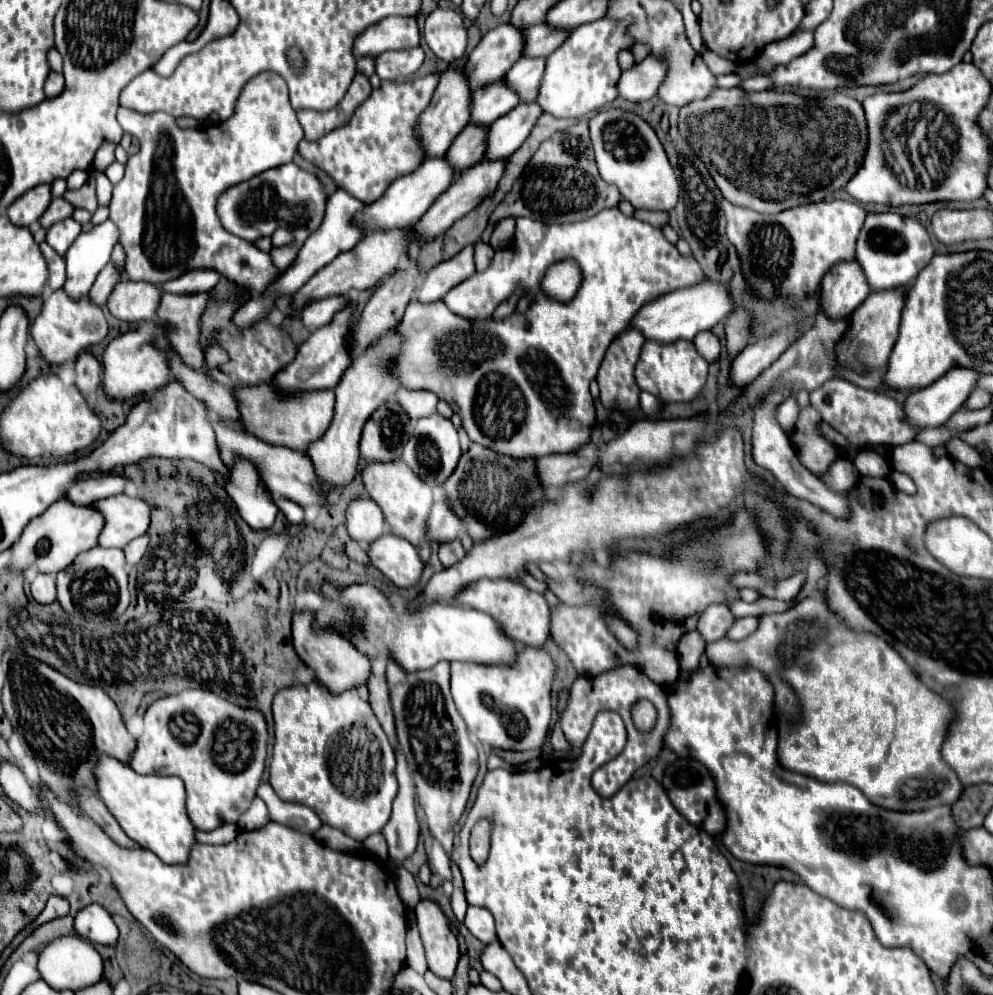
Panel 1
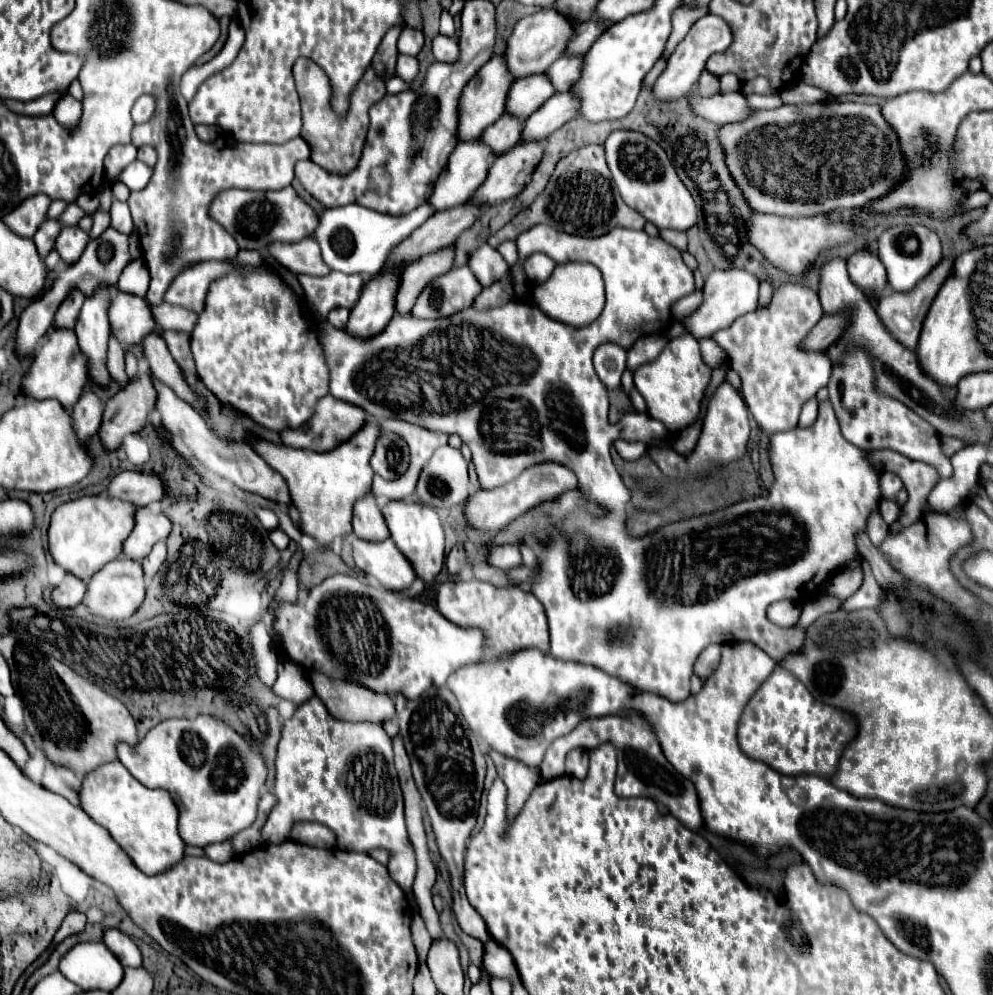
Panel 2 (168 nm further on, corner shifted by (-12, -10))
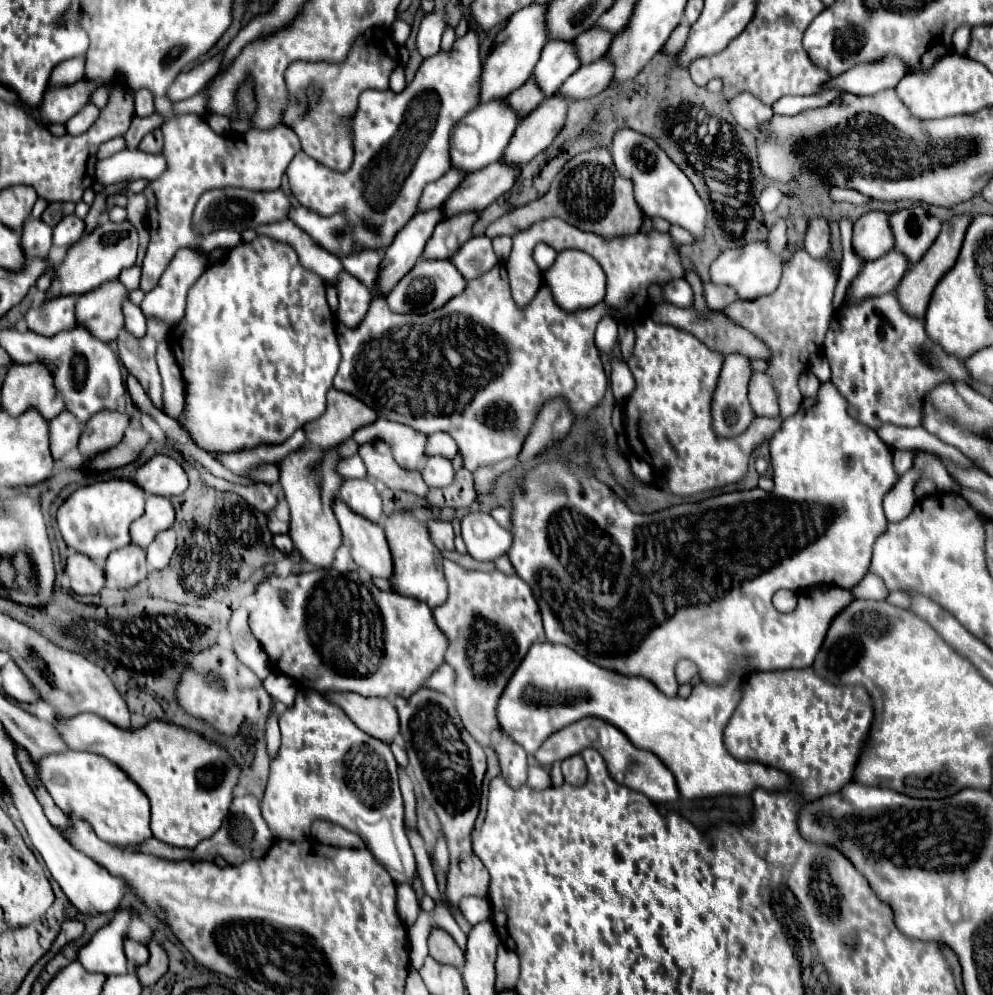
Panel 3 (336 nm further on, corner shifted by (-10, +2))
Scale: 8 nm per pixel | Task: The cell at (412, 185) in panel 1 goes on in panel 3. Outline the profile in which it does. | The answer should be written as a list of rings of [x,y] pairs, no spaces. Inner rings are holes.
[[[494,98],[490,102],[478,104],[472,112],[468,112],[455,126],[450,139],[450,158],[452,166],[464,170],[466,174],[476,172],[504,156],[504,150],[514,136],[514,130],[520,122],[520,116],[516,110],[512,110],[506,102],[506,98]]]

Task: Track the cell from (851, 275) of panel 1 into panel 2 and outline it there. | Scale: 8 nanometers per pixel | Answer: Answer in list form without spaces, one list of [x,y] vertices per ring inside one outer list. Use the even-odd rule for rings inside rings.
[[[856,252],[856,254],[852,254],[852,256],[848,258],[848,276],[850,276],[850,280],[864,292],[864,296],[870,296],[870,292],[874,292],[874,296],[878,296],[878,300],[880,300],[880,296],[884,294],[886,284],[888,284],[888,280],[886,280],[886,270],[884,270],[882,262],[878,260],[878,256],[876,256],[874,252]]]

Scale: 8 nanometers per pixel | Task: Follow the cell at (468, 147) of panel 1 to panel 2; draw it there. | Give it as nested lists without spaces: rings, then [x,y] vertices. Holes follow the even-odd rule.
[[[502,114],[492,126],[488,126],[480,140],[486,140],[490,148],[494,148],[494,154],[500,156],[514,148],[520,142],[522,122],[510,114]]]

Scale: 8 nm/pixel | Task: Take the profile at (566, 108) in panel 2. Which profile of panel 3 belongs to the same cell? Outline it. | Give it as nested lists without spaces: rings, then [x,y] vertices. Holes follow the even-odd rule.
[[[602,56],[602,60],[596,60],[588,66],[582,66],[578,72],[574,72],[558,90],[560,96],[568,100],[580,100],[580,98],[592,98],[600,92],[604,92],[614,80],[614,68],[608,56]]]

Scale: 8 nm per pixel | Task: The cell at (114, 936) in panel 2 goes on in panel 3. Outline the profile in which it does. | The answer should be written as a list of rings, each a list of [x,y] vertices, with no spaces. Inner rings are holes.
[[[126,940],[124,942],[124,950],[126,950],[128,964],[132,964],[134,968],[138,968],[138,966],[148,962],[148,948],[144,944],[134,942],[134,940]]]

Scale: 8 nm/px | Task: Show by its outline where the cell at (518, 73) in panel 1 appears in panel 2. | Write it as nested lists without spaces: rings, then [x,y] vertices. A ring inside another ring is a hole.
[[[562,56],[562,58],[558,58],[558,60],[546,70],[546,76],[548,76],[548,80],[552,82],[556,94],[570,90],[572,82],[578,80],[578,76],[580,76],[580,68],[582,68],[582,56],[578,56],[578,58]]]

